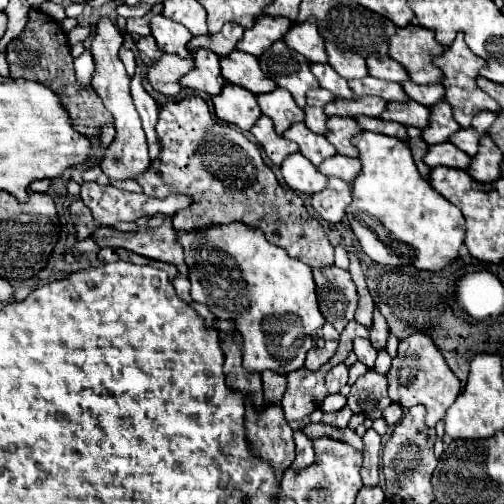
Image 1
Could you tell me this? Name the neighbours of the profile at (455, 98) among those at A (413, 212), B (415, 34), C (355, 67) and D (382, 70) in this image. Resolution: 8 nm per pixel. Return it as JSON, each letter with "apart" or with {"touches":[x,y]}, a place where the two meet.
{"A":"apart","B":{"touches":[438,67]},"C":"apart","D":"apart"}

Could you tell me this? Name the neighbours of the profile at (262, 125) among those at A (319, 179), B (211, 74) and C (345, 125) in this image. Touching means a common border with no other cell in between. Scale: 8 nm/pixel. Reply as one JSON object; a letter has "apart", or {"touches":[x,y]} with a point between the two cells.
{"A":{"touches":[287,156]},"B":"apart","C":"apart"}

